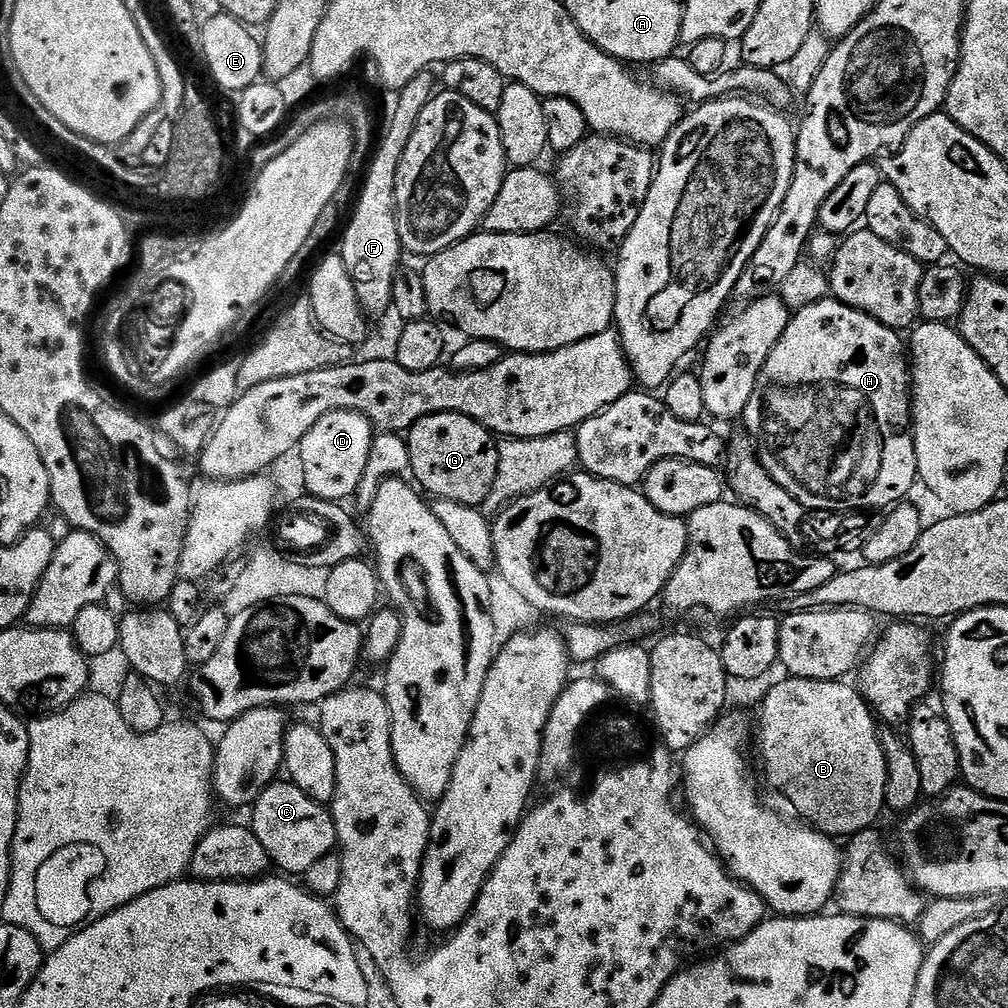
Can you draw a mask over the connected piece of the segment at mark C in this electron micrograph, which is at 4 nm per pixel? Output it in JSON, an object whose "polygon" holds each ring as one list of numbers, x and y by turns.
{"polygon":[[276,780,262,790,262,794,251,805,252,821,250,827,252,832,262,842,266,850,269,861,288,876,302,876,310,868,312,863,326,855,329,855,337,847,337,832,334,826,331,811,323,804,317,803,309,798,303,790,290,780]]}

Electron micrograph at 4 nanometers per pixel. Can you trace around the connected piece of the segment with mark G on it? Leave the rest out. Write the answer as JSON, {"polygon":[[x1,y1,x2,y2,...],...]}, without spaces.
{"polygon":[[443,412,419,420,408,429,406,439,411,475,416,475,415,483,429,497,459,504,483,505,498,474,498,440,493,433,462,414]]}

